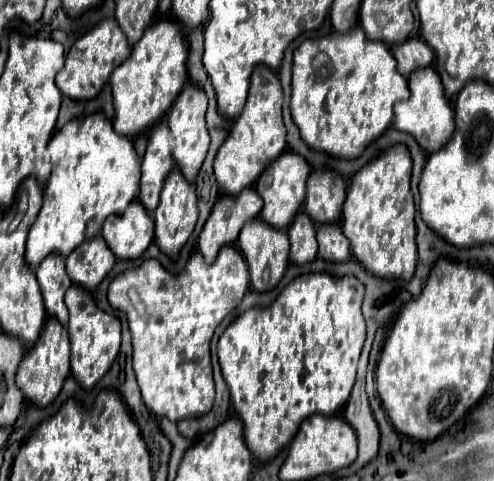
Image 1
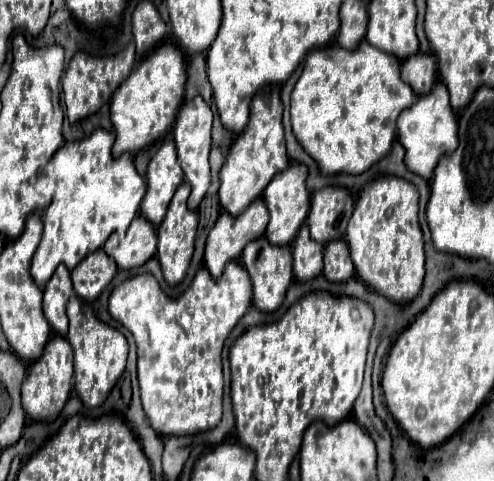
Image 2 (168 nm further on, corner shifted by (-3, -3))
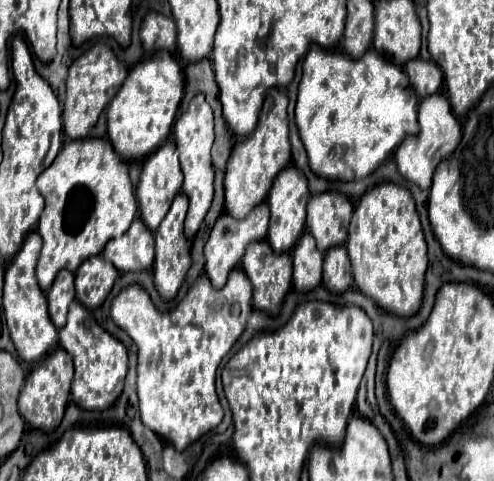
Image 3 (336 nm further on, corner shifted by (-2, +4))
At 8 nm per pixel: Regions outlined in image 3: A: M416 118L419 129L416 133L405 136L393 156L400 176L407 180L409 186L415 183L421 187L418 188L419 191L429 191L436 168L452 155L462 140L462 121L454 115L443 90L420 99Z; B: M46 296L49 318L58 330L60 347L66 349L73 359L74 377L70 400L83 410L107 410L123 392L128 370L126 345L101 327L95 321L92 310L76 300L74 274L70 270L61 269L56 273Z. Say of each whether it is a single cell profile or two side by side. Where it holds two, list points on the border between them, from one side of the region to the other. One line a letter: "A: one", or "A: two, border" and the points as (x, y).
A: one
B: two, border (75, 300), (67, 307), (64, 325), (57, 329)

